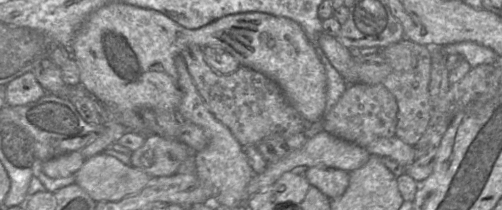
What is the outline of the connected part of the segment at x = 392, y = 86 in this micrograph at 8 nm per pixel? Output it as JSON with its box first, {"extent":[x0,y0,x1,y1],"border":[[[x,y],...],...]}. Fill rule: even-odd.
{"extent":[381,39,433,147],"border":[[[408,39],[384,48],[382,51],[392,72],[381,84],[395,97],[398,105],[395,136],[404,143],[415,147],[426,131],[431,115],[429,83],[433,60],[431,47],[416,44]]]}

